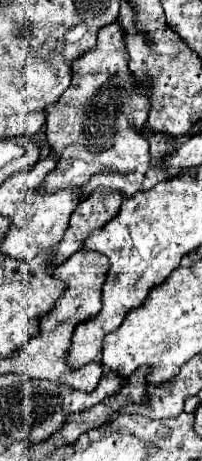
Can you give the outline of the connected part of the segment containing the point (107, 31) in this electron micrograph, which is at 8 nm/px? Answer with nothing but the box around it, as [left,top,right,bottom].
[46,23,148,191]

